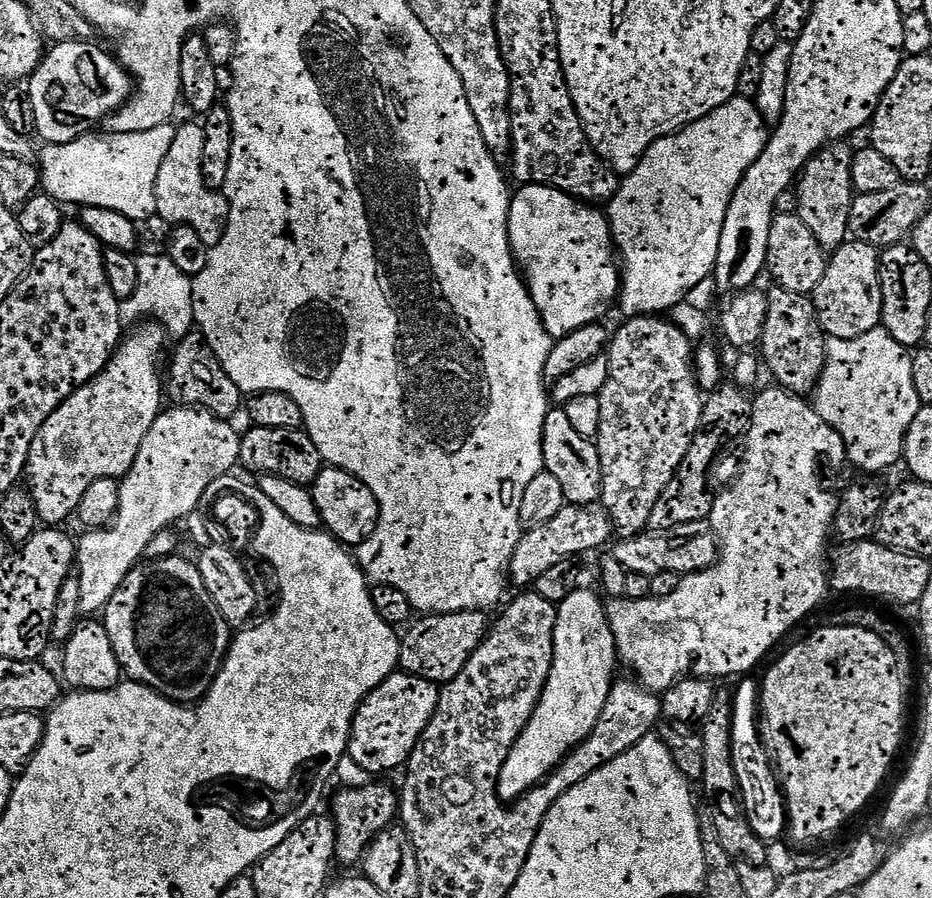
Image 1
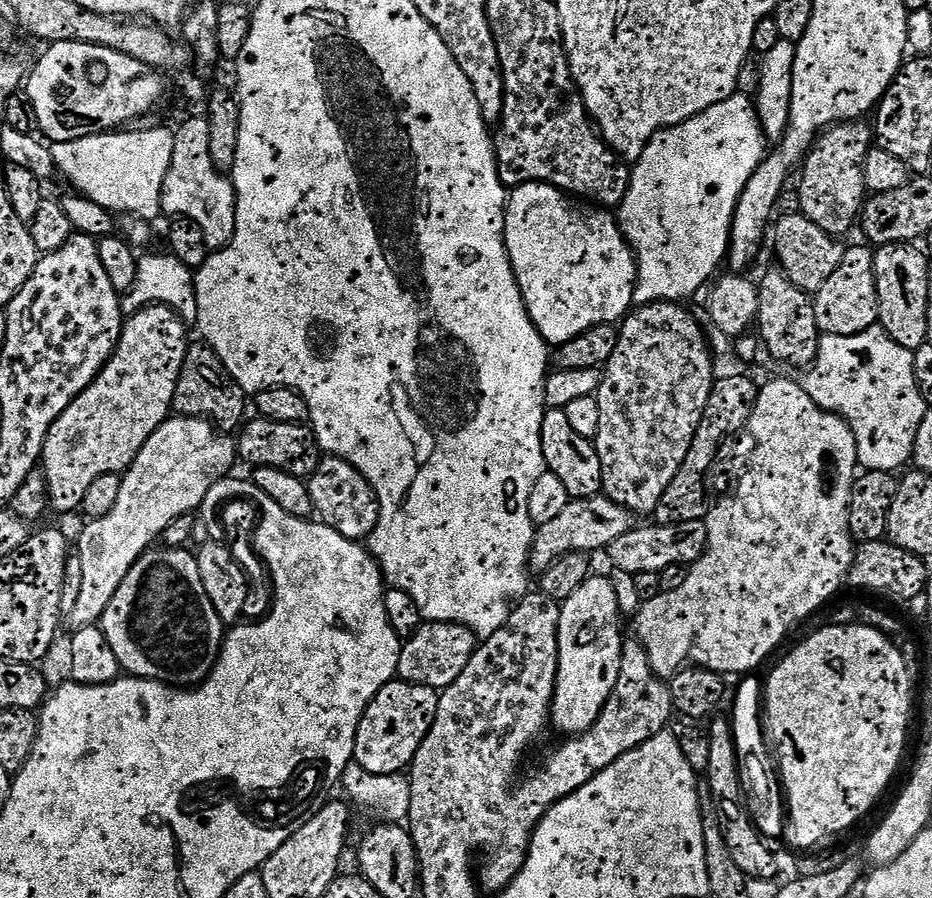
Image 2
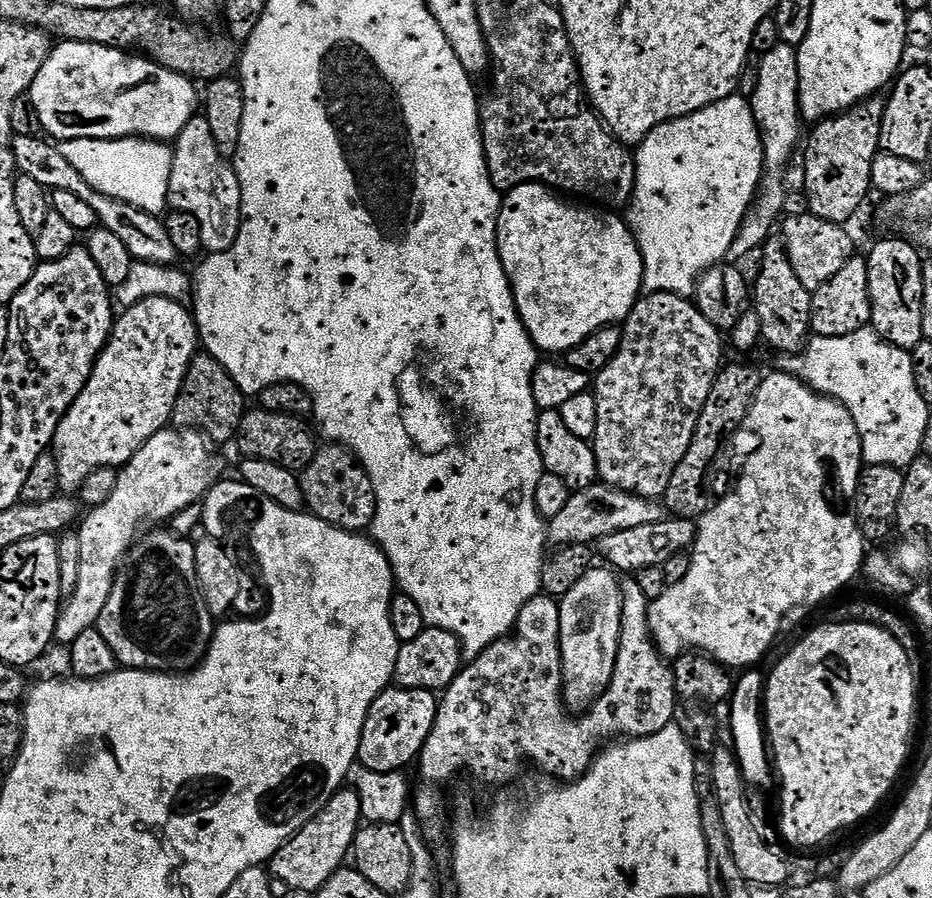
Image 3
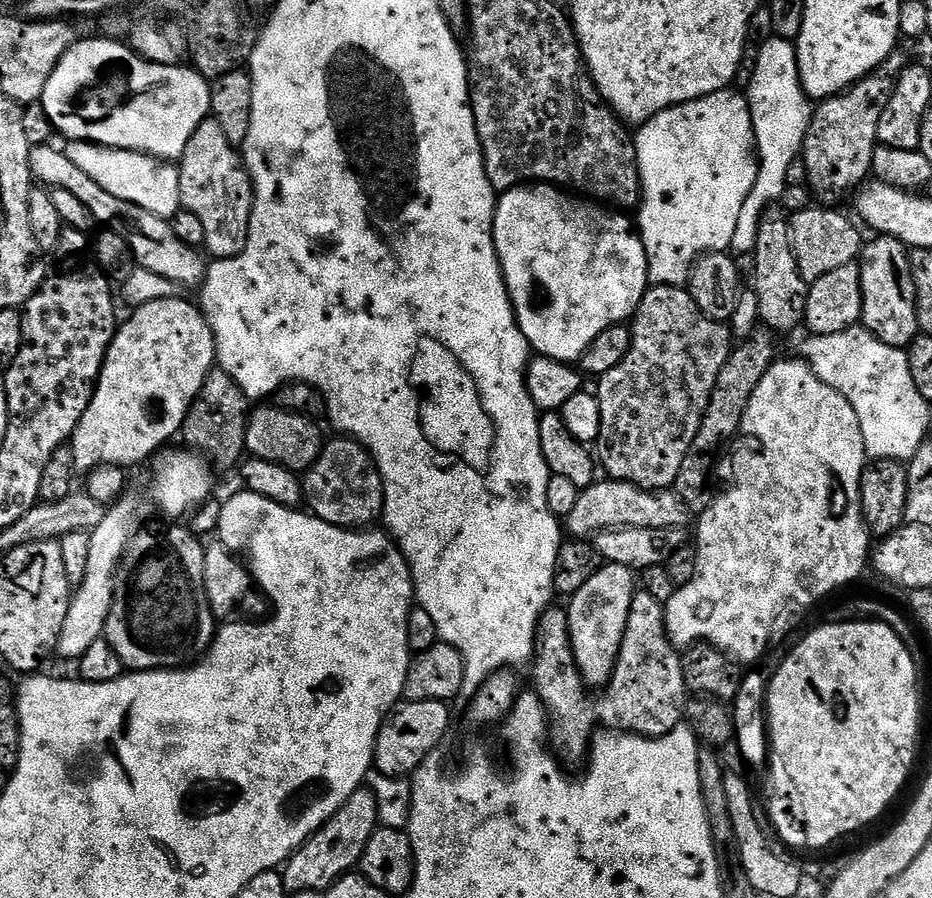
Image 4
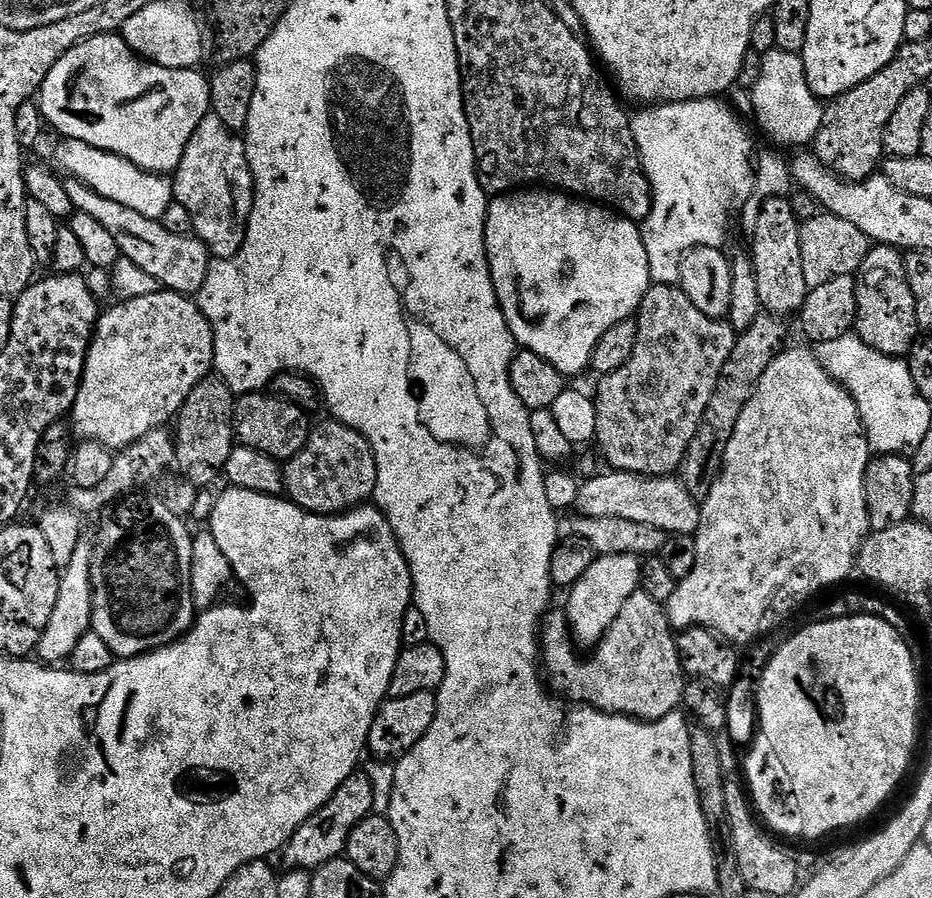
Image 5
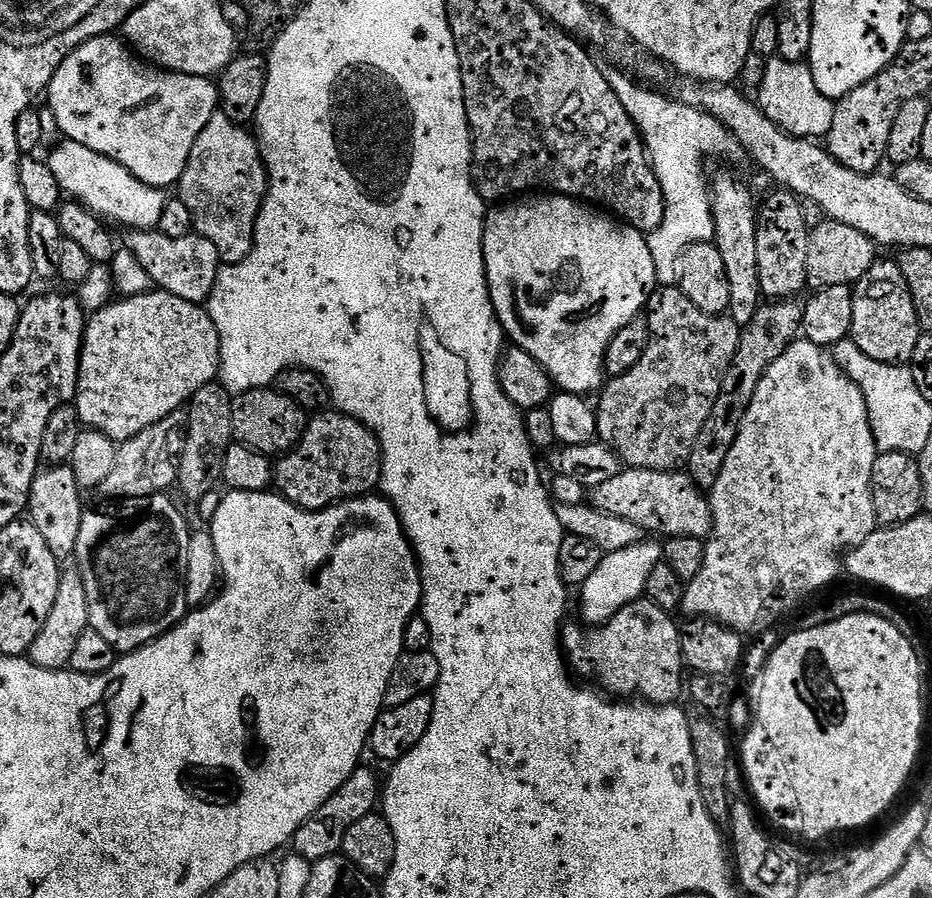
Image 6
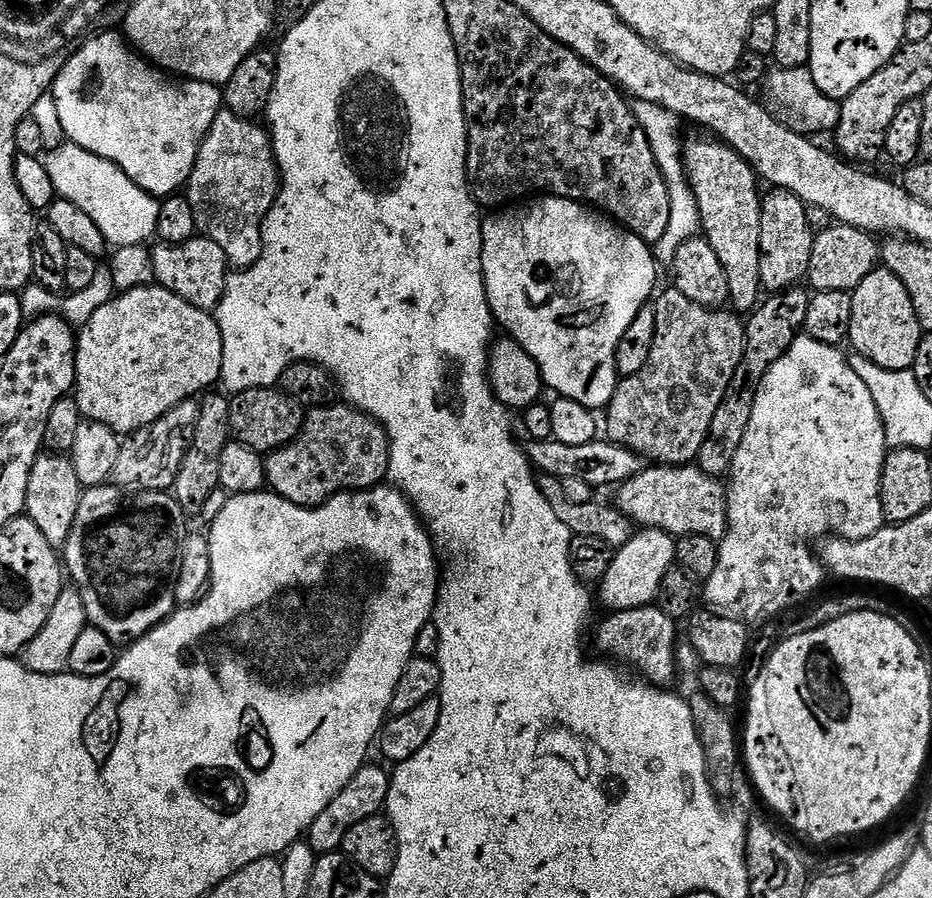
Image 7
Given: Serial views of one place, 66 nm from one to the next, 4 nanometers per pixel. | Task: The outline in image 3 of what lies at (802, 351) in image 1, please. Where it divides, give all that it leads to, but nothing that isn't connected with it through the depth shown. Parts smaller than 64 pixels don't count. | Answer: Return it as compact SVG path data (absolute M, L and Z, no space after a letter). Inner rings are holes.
M783 239L768 240L764 244L764 257L760 260L760 273L754 276L754 310L762 326L762 340L777 348L780 354L796 354L803 349L812 332L812 293L794 274Z

